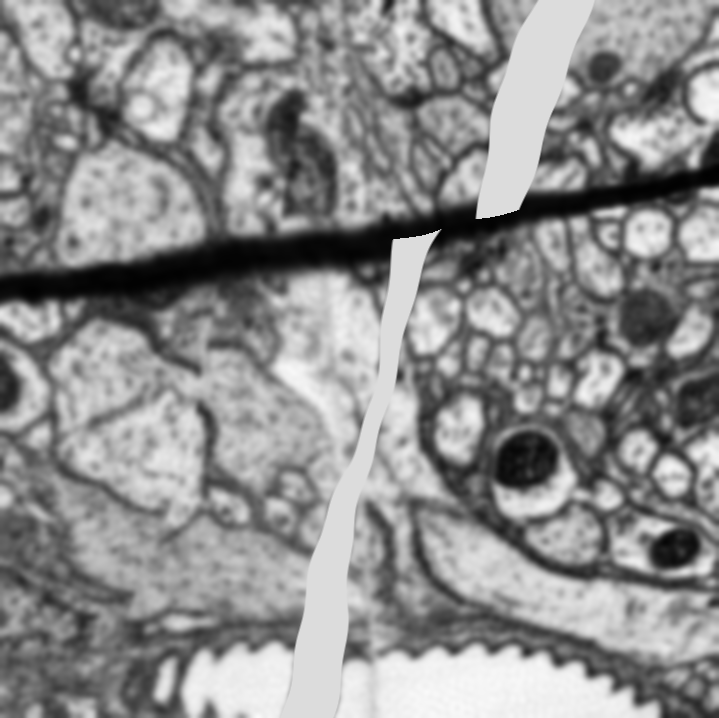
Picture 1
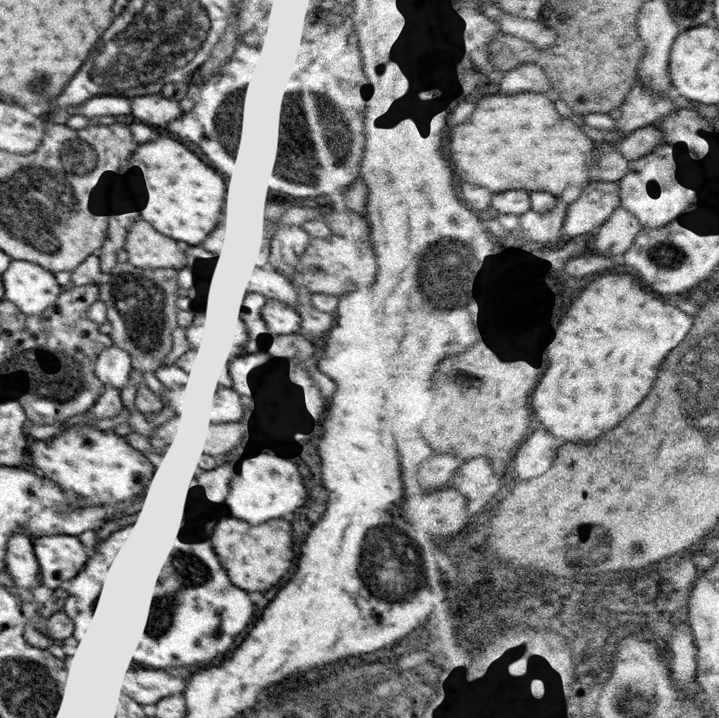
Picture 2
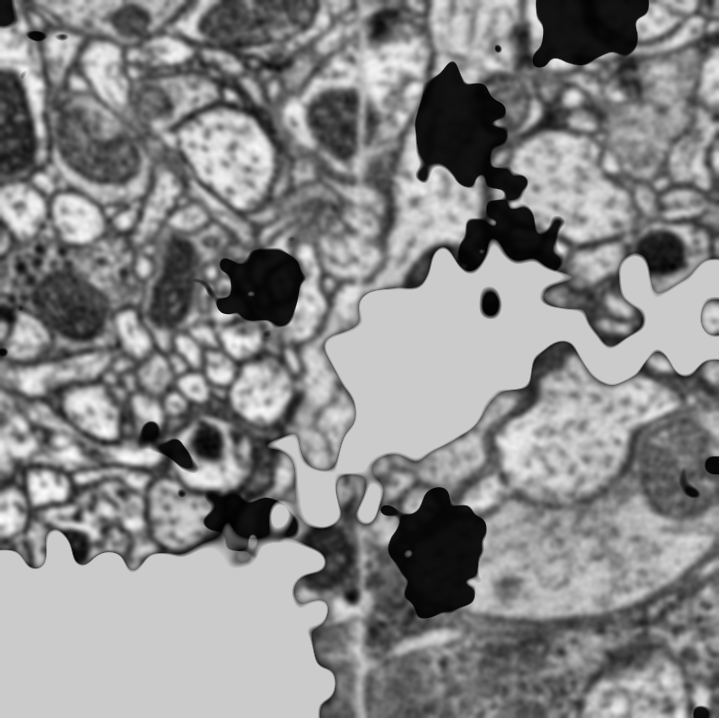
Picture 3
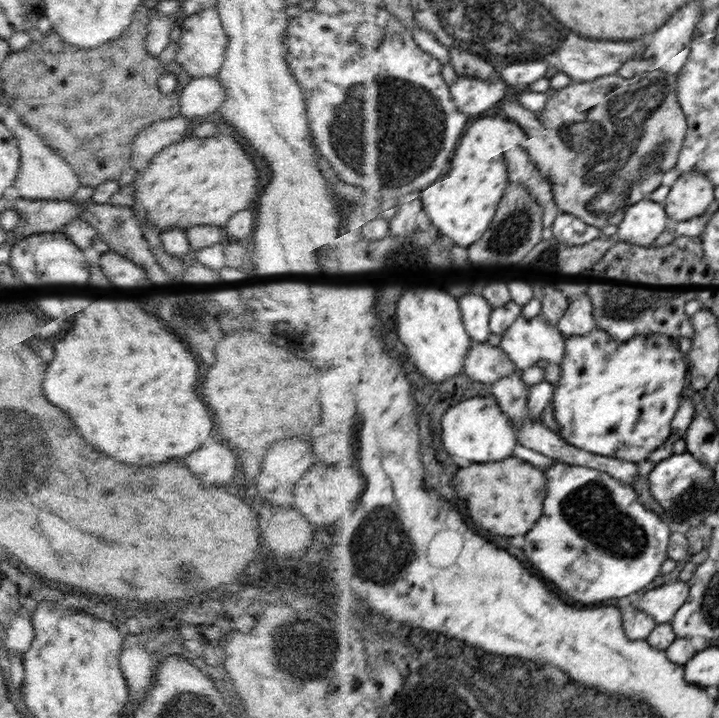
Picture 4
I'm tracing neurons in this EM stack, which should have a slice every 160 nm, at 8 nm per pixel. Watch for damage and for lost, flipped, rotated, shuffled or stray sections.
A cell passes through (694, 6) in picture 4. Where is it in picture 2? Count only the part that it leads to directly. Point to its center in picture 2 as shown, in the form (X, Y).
(7, 126)

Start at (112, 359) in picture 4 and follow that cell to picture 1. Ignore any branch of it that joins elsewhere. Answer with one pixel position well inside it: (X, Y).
(113, 412)

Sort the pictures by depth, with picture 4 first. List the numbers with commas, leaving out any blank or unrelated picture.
4, 2, 3, 1

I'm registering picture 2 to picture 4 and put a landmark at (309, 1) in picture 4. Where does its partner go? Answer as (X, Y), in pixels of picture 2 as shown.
(342, 1)

